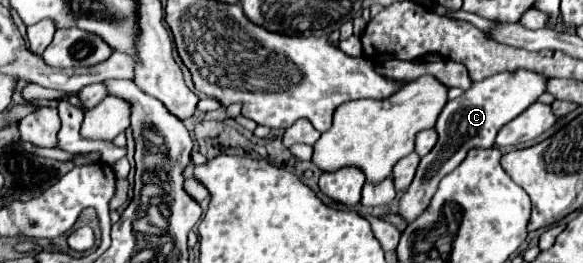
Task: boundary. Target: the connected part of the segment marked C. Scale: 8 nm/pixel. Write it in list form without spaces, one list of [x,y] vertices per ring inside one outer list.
[[[513,70],[513,72],[501,72],[485,78],[483,82],[475,82],[461,98],[449,100],[443,112],[439,114],[437,120],[437,134],[439,140],[435,148],[421,158],[415,180],[407,188],[407,192],[401,198],[401,216],[407,222],[413,222],[427,206],[429,200],[433,198],[439,182],[443,176],[447,176],[451,170],[455,170],[467,156],[469,150],[473,148],[491,148],[495,142],[497,132],[517,118],[521,112],[525,112],[537,98],[547,90],[547,80],[543,74],[531,72],[531,70]]]

